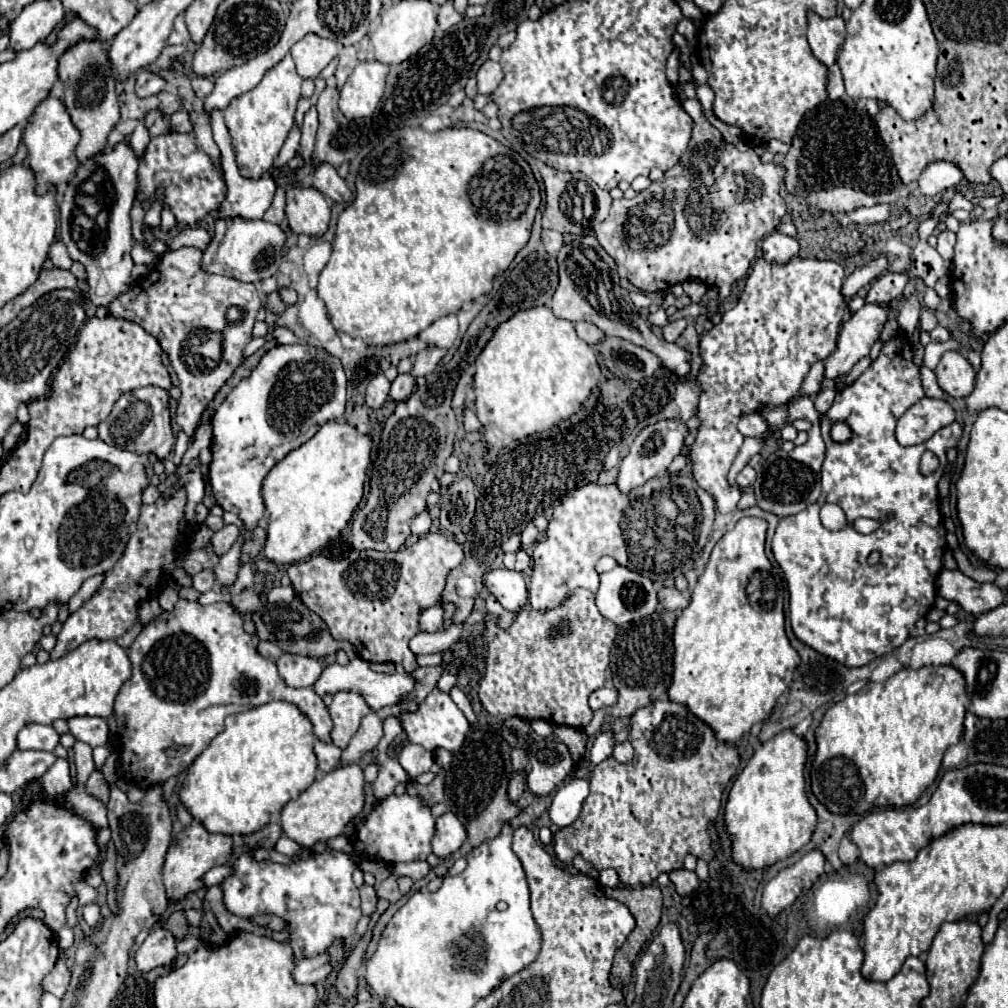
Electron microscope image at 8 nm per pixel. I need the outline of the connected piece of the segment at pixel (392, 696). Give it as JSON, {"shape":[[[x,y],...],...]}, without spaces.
{"shape":[[[355,657],[353,661],[349,661],[349,665],[339,665],[339,663],[333,663],[333,665],[327,665],[323,667],[323,673],[321,677],[317,679],[317,683],[313,683],[313,691],[317,691],[317,695],[335,695],[337,691],[355,691],[359,695],[363,695],[363,699],[367,701],[367,705],[371,709],[379,709],[379,707],[385,707],[385,705],[395,705],[405,693],[409,693],[415,685],[415,679],[405,673],[405,669],[399,665],[397,671],[393,675],[385,675],[385,673],[375,673],[371,671],[369,663],[361,657]]]}

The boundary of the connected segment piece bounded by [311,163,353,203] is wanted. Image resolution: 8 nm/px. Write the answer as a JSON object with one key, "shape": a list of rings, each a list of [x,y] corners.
{"shape":[[[319,163],[313,169],[313,187],[317,187],[325,197],[329,197],[331,201],[349,201],[351,199],[351,191],[345,183],[345,179],[339,177],[337,169],[331,163]]]}

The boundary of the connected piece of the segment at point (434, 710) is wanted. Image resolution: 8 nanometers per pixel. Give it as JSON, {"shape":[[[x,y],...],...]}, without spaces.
{"shape":[[[435,687],[417,707],[417,711],[409,711],[409,713],[401,713],[401,723],[405,729],[405,739],[393,747],[393,755],[399,755],[401,747],[407,743],[415,743],[425,747],[427,751],[435,751],[439,747],[457,753],[461,743],[465,741],[465,735],[469,731],[469,721],[465,719],[465,715],[461,713],[461,709],[453,703],[453,699],[449,697],[449,693],[441,691],[439,687]]]}

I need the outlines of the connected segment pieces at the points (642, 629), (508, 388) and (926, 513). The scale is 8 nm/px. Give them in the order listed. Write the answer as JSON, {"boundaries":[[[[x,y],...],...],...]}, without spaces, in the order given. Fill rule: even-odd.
{"boundaries":[[[[659,605],[657,611],[649,615],[649,619],[639,619],[617,629],[617,637],[611,651],[611,671],[619,699],[613,707],[609,707],[609,715],[631,717],[639,707],[651,705],[659,695],[665,693],[667,685],[671,683],[671,671],[673,671],[671,635],[675,619],[677,619],[675,611],[665,611]]],[[[531,307],[529,311],[517,311],[517,315],[509,317],[497,327],[497,331],[493,331],[493,339],[489,339],[481,355],[477,355],[475,359],[475,407],[477,417],[481,419],[485,429],[489,451],[497,455],[499,449],[511,445],[513,441],[523,441],[529,435],[551,429],[553,425],[559,425],[563,419],[577,413],[579,405],[587,401],[591,391],[597,387],[599,375],[601,369],[593,347],[577,337],[571,321],[555,317],[549,307]]],[[[897,335],[883,345],[881,355],[869,365],[869,369],[851,385],[835,395],[835,401],[827,413],[821,415],[821,433],[827,445],[827,455],[821,467],[821,497],[817,503],[809,505],[797,515],[789,515],[779,521],[777,531],[771,541],[771,551],[775,561],[785,573],[789,589],[789,619],[791,629],[801,643],[837,659],[847,667],[863,667],[885,653],[891,653],[909,637],[915,621],[925,617],[935,601],[935,579],[943,567],[943,551],[947,547],[945,529],[939,513],[939,493],[937,481],[947,465],[945,451],[957,447],[961,439],[961,425],[953,423],[940,429],[925,443],[903,447],[895,439],[895,423],[913,403],[925,397],[919,367],[911,361],[913,349],[907,337]],[[835,421],[845,421],[851,429],[851,439],[845,443],[835,443],[831,439],[831,427]],[[923,451],[933,451],[939,459],[939,469],[931,475],[921,475],[919,463]],[[823,503],[837,503],[847,515],[847,527],[841,531],[829,531],[819,521],[819,509]],[[859,517],[871,517],[881,521],[881,527],[871,535],[861,535],[853,531],[851,523]],[[871,551],[881,553],[881,563],[867,565]]]]}

